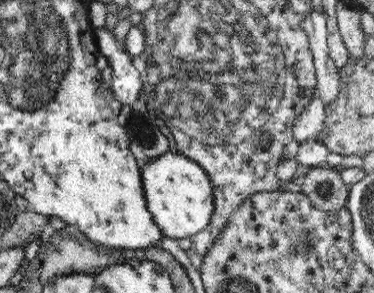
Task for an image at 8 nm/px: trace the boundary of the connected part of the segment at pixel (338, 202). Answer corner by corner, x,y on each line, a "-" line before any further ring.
316,166
310,168
309,171
305,175
301,193
310,199
314,207
324,211
338,211
347,207
350,187
342,181
340,172
334,171
332,167
328,166

